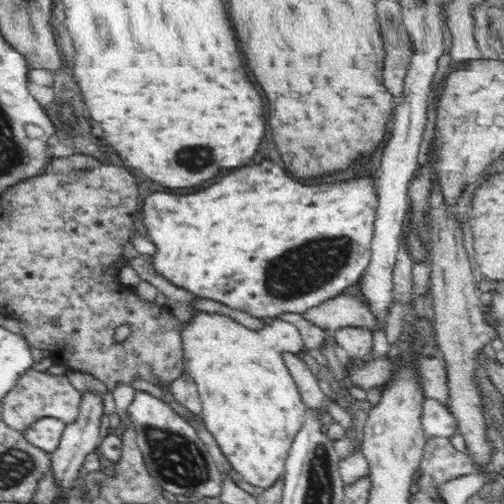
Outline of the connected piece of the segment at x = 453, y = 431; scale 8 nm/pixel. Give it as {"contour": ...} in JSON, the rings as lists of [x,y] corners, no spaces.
{"contour":[[[427,399],[422,406],[422,425],[426,438],[458,436],[458,420],[441,402]]]}

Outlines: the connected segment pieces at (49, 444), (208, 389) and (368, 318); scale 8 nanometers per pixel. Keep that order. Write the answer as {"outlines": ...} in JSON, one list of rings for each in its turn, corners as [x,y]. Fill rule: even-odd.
{"outlines":[[[[41,418],[23,430],[26,440],[40,450],[52,453],[59,446],[65,424],[57,418]]],[[[200,313],[192,323],[186,324],[182,334],[184,369],[196,381],[202,403],[200,416],[239,478],[260,492],[268,490],[282,478],[286,457],[309,409],[281,355],[284,351],[296,354],[302,350],[302,333],[280,319],[274,319],[270,327],[264,324],[261,332],[254,332],[225,315]]],[[[341,293],[302,312],[302,317],[320,329],[333,332],[344,327],[376,328],[376,321],[365,302],[352,294]]]]}

